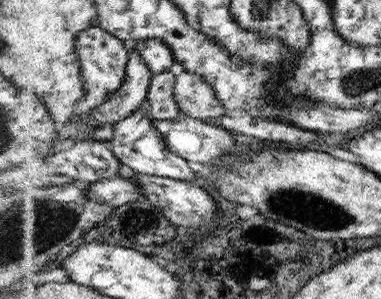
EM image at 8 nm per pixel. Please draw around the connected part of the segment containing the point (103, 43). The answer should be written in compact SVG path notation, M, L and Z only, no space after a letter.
M101 27L90 28L79 33L77 42L77 52L81 62L82 76L87 89L87 96L79 107L76 107L76 115L70 119L69 124L74 124L80 120L80 116L94 112L96 108L104 107L118 95L124 87L124 82L128 78L128 66L131 60L131 48L129 43L107 32Z

